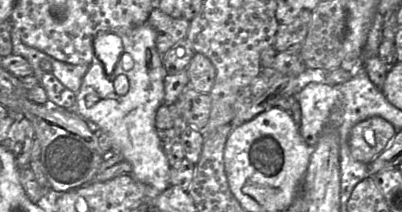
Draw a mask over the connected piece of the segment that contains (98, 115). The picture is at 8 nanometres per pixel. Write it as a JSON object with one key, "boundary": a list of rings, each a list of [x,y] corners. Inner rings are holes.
{"boundary":[[[146,22],[121,33],[119,37],[123,53],[112,74],[105,73],[94,54],[76,94],[75,111],[109,135],[111,154],[120,154],[129,162],[130,174],[135,180],[162,192],[170,186],[171,167],[163,151],[160,132],[155,126],[156,111],[164,101],[164,78],[167,75],[162,56],[156,49],[156,32]],[[147,56],[152,57],[149,63],[146,62]]]}

